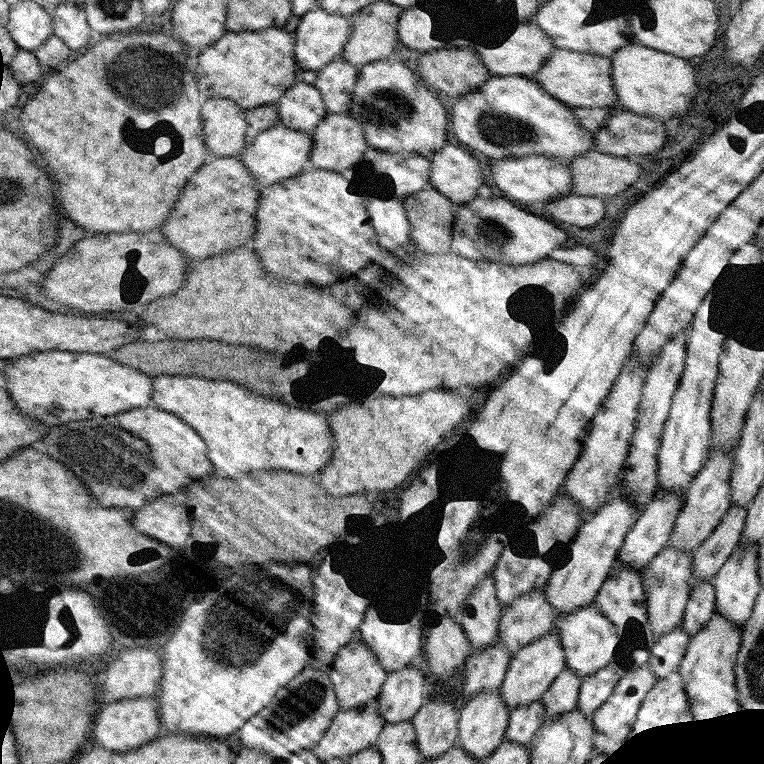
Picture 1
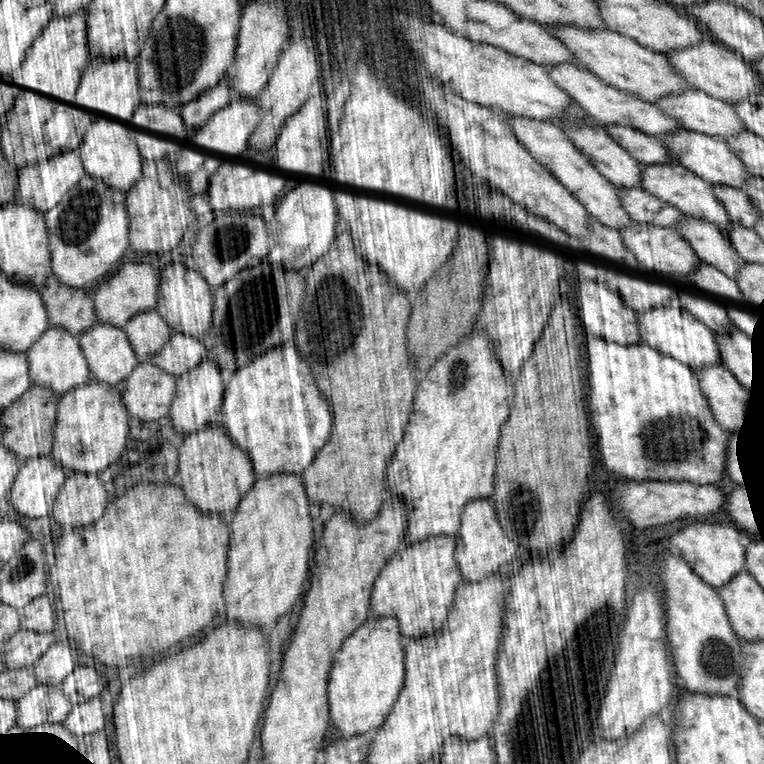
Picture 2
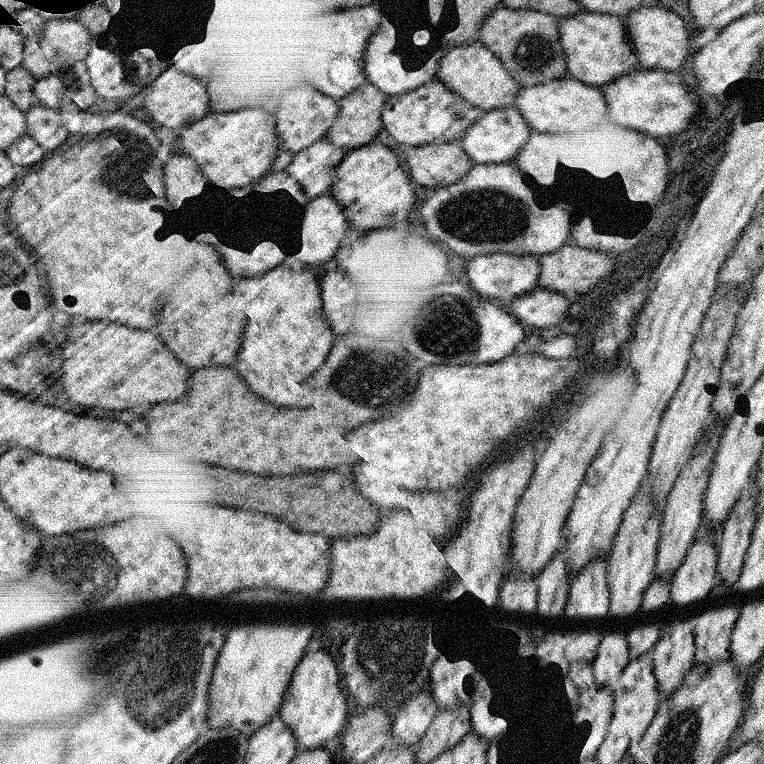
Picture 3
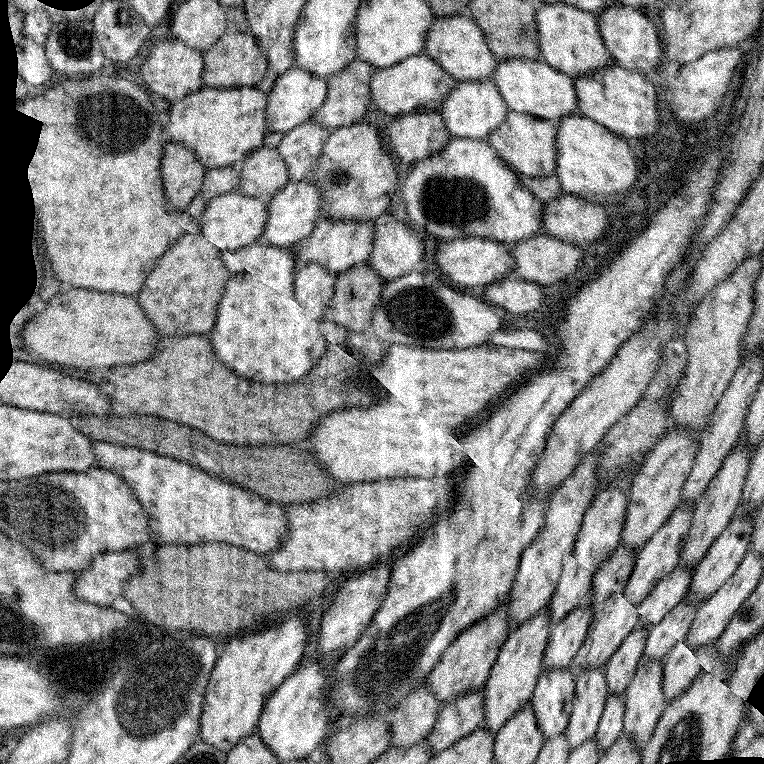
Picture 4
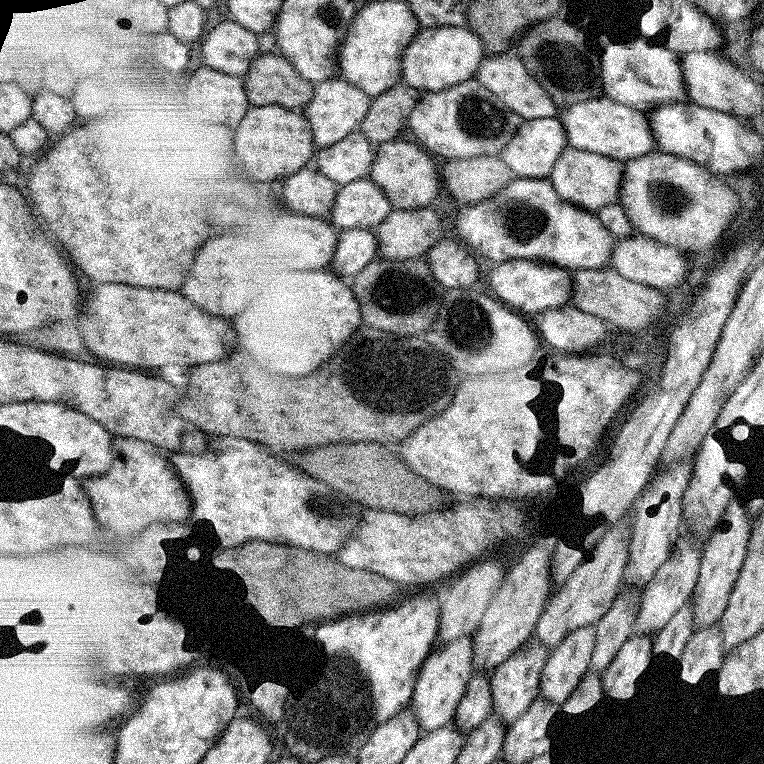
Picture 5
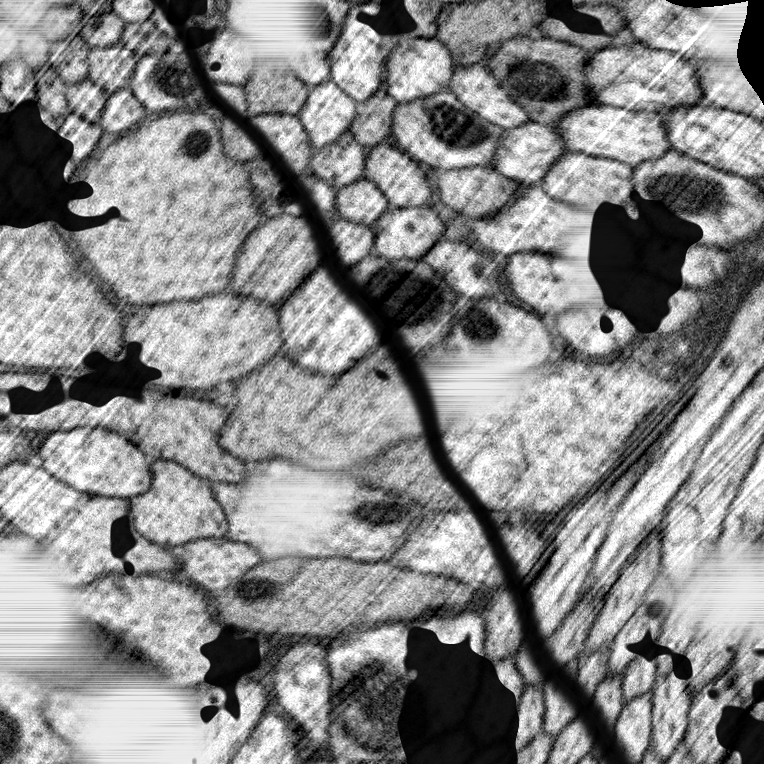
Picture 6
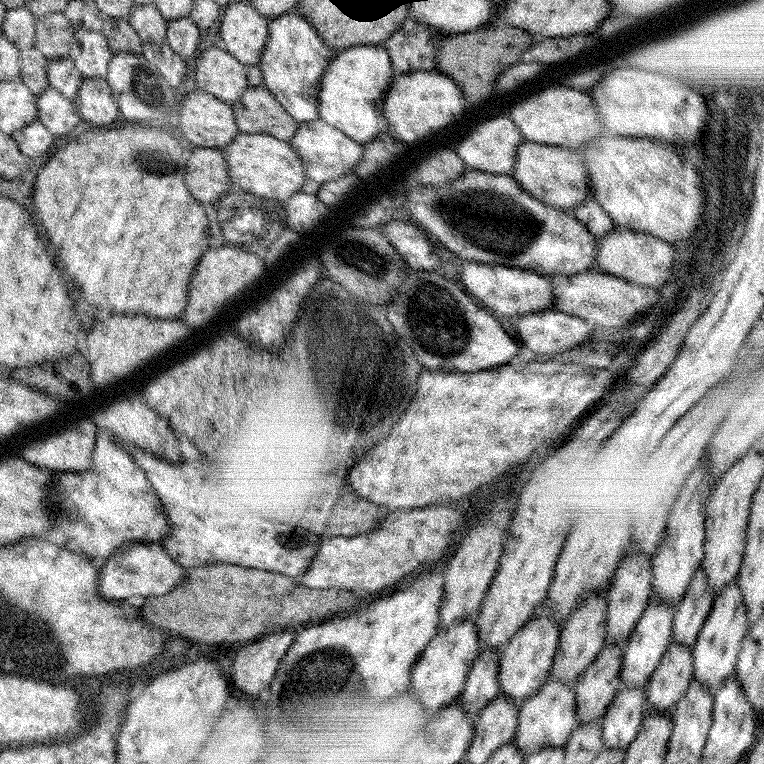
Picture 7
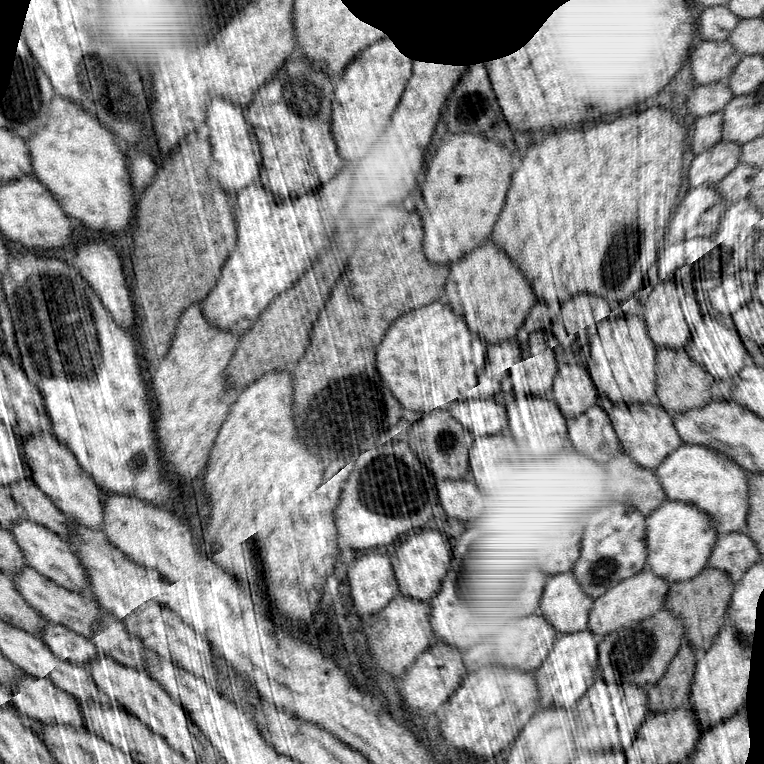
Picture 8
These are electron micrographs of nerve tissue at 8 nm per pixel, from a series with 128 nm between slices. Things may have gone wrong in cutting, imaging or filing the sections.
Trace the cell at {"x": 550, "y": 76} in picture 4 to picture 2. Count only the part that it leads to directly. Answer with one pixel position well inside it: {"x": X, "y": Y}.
{"x": 108, "y": 94}

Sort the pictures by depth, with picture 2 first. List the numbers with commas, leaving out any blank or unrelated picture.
2, 6, 5, 7, 8, 3, 4, 1

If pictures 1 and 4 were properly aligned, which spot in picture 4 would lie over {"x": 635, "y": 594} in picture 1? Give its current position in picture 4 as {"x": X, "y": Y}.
{"x": 569, "y": 677}

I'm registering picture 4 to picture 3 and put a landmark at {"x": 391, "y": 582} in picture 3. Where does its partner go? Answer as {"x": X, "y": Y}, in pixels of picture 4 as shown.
{"x": 372, "y": 546}

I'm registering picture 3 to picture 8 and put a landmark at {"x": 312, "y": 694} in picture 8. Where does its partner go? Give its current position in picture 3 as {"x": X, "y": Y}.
{"x": 663, "y": 338}

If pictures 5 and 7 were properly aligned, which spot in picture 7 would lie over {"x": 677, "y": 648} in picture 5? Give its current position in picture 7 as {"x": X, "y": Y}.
{"x": 682, "y": 652}

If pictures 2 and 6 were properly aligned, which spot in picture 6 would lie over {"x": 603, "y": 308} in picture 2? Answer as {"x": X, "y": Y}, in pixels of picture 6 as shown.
{"x": 500, "y": 641}

